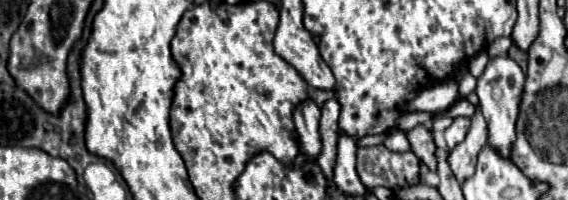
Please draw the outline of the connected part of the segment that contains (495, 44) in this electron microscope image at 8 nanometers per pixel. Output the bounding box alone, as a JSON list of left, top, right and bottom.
[487,36,513,58]

